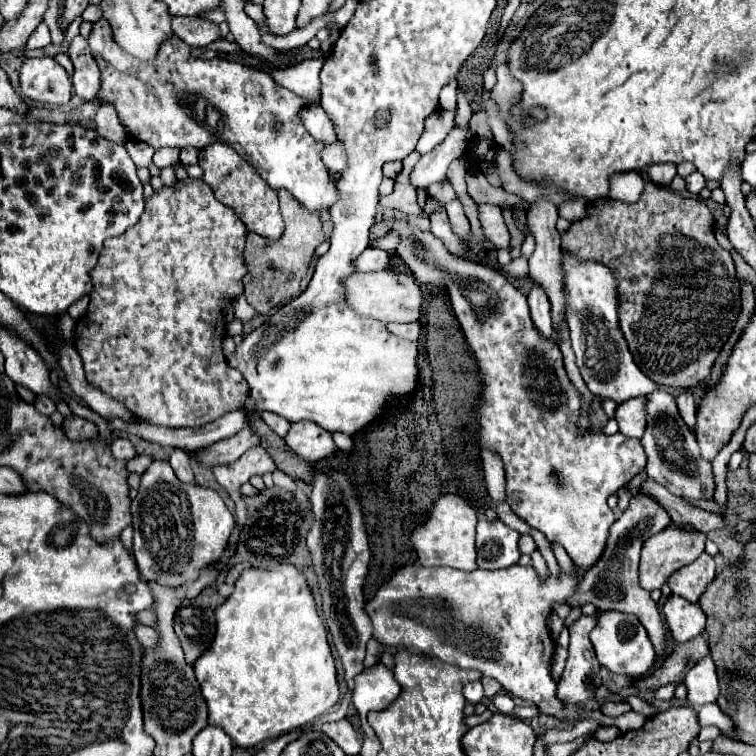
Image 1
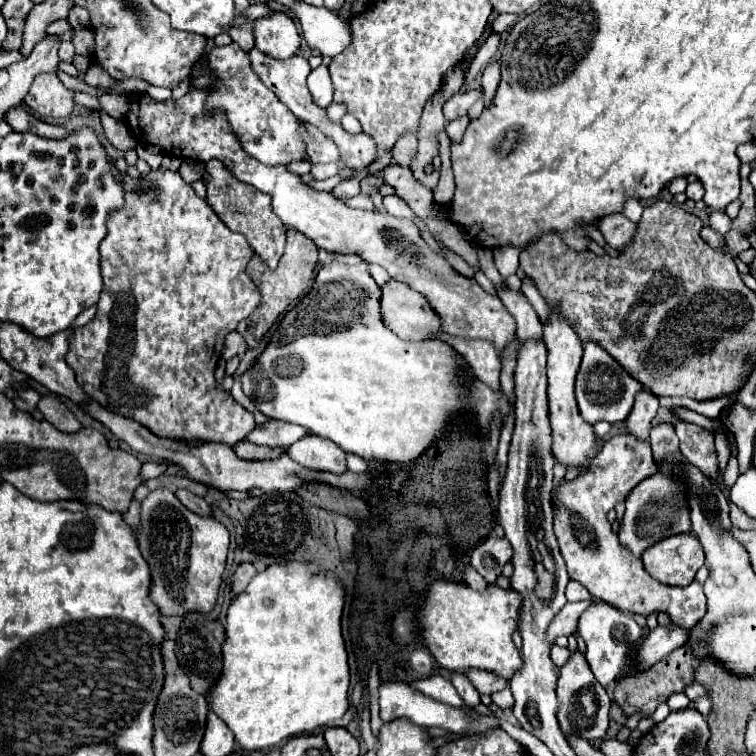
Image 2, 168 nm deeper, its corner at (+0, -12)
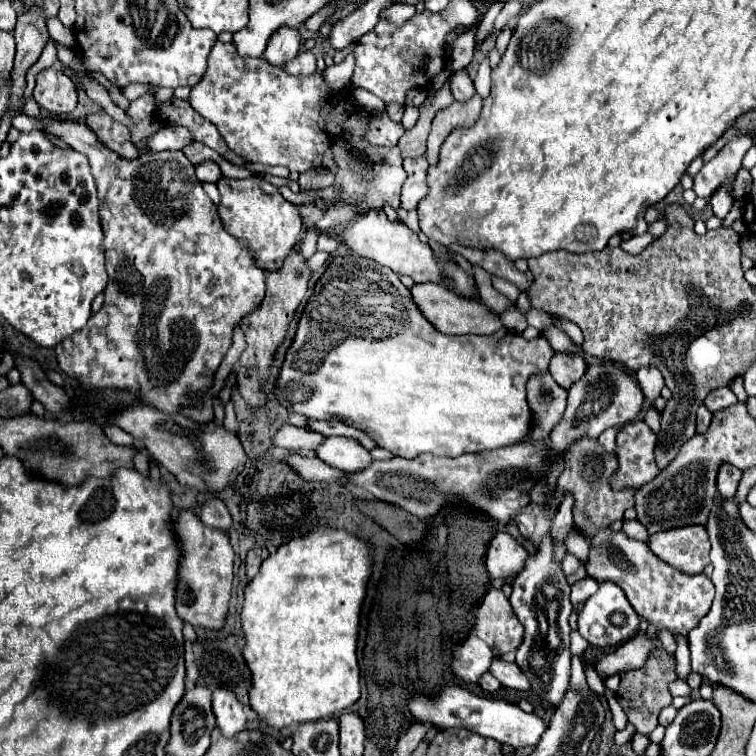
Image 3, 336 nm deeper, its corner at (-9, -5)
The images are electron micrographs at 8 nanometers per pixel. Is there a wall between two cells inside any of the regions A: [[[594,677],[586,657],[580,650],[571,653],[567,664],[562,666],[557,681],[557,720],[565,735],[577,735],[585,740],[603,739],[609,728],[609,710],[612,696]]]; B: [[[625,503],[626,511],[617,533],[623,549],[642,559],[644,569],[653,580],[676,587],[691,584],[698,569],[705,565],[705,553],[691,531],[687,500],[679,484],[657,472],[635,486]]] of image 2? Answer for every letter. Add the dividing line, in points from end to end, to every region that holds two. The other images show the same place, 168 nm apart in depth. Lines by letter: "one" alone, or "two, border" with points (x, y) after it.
A: one
B: two, border (691, 532), (676, 533), (661, 539), (648, 547), (641, 554), (641, 558)

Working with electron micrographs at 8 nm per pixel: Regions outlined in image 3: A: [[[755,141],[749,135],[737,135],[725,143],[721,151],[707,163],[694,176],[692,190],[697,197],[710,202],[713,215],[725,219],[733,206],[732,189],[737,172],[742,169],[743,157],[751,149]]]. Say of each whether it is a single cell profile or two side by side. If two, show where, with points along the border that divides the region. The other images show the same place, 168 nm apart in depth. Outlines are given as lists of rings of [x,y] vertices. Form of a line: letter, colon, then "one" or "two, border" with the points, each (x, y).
A: two, border (732, 179), (727, 180), (709, 200)

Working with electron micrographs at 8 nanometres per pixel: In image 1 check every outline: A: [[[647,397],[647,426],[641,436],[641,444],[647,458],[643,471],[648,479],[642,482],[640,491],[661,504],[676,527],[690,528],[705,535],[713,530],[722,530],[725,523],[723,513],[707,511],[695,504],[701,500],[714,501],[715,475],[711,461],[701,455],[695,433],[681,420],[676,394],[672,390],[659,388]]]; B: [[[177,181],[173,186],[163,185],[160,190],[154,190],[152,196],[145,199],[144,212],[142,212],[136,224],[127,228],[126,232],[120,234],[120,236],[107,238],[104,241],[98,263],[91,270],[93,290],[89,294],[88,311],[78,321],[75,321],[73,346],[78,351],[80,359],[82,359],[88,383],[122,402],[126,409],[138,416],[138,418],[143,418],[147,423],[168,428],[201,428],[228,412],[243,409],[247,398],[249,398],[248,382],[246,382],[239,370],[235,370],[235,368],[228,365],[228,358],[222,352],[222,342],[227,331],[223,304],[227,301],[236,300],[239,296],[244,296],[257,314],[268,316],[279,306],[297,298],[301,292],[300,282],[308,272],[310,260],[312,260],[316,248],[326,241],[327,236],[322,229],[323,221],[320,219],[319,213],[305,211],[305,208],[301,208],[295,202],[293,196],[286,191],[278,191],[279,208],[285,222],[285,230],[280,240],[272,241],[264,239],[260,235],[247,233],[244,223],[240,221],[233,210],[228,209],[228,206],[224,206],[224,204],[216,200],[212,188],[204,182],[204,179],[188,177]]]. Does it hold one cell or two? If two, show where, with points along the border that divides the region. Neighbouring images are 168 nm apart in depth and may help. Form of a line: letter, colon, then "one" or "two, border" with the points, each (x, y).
A: two, border (648, 479), (653, 479), (674, 495), (694, 503)
B: two, border (247, 233), (242, 252), (246, 269), (241, 280), (243, 295)

